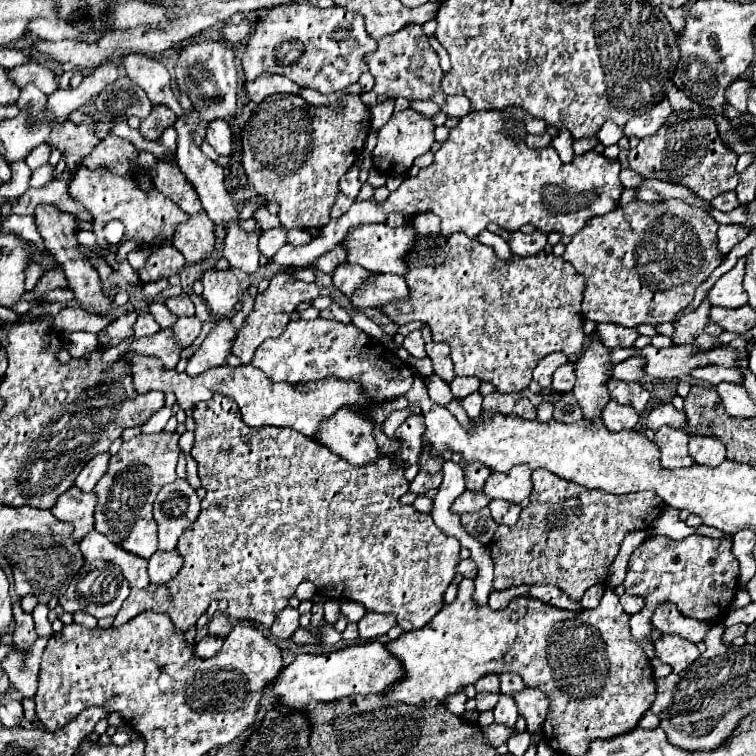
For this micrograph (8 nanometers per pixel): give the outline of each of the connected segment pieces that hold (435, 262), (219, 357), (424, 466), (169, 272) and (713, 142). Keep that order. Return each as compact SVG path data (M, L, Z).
M438 233L438 235L416 235L416 241L408 249L408 257L404 257L404 259L408 263L408 273L404 275L404 279L408 283L410 295L406 299L402 299L402 301L384 305L380 311L388 319L392 319L396 325L406 325L410 321L422 321L424 325L428 325L432 329L434 341L446 341L452 347L454 369L456 369L456 373L460 377L476 377L480 381L488 381L500 393L518 393L532 383L532 371L534 371L534 367L538 365L540 359L544 359L546 355L556 353L556 351L560 351L564 355L572 355L572 353L578 353L582 349L582 345L584 345L584 339L586 339L586 333L584 333L584 327L582 327L584 315L582 315L582 309L580 309L580 303L582 303L582 297L584 297L584 277L580 277L580 273L568 261L564 261L562 257L554 257L552 253L540 251L540 253L530 255L530 257L512 255L510 261L504 261L494 253L492 247L482 245L480 241L470 239L464 233L452 233L448 237Z
M220 319L216 327L206 335L202 345L194 351L186 373L196 377L212 367L218 367L224 363L226 357L232 353L232 345L236 341L236 327L230 319Z
M420 457L420 471L426 471L426 473L438 473L444 465L444 459L440 457Z
M166 245L166 247L156 247L152 251L152 255L148 257L146 265L136 271L140 283L148 283L148 281L158 281L162 277L170 279L172 275L178 275L180 269L186 265L184 257L176 251L176 247Z
M698 105L684 111L672 111L672 115L654 135L640 139L640 143L628 153L628 167L644 179L660 179L688 187L706 203L736 189L736 161L738 155L720 139L712 113Z

